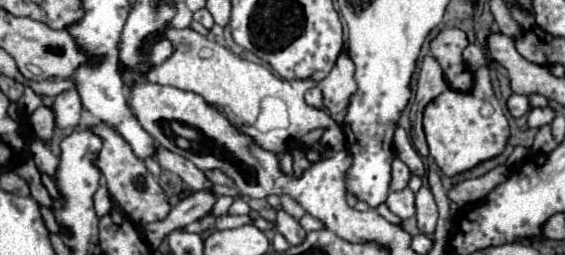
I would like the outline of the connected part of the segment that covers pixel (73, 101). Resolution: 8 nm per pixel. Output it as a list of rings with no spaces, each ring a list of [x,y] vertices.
[[[70,88],[62,94],[58,94],[52,108],[56,112],[56,126],[76,128],[80,124],[80,116],[84,112],[84,106],[82,106],[80,94],[76,88]]]

